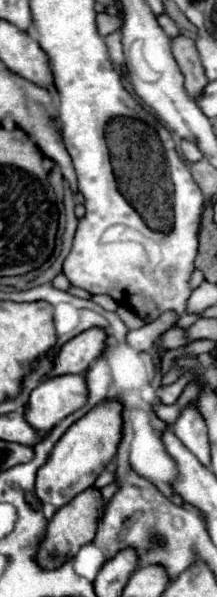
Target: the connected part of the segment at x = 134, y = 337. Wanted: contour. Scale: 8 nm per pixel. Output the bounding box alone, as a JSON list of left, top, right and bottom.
[126,313,176,351]

